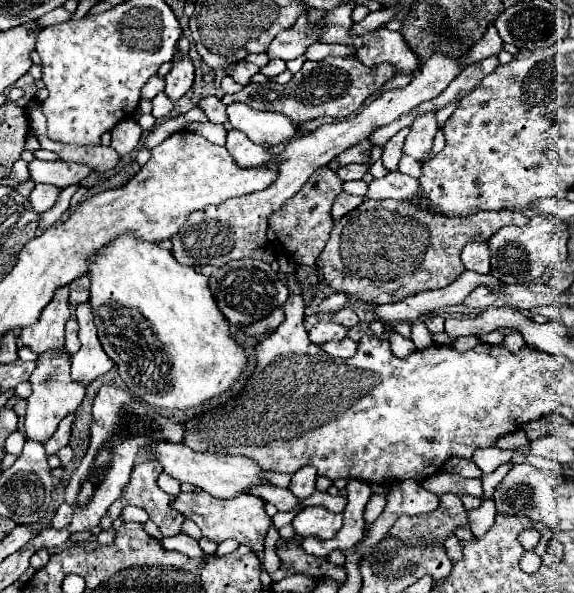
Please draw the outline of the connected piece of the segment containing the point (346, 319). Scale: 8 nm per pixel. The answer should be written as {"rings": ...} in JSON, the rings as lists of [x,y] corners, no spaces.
{"rings":[[[342,308],[340,312],[334,312],[334,314],[332,314],[332,320],[334,320],[336,324],[338,324],[338,322],[344,324],[344,328],[348,328],[348,330],[358,324],[358,316],[356,316],[350,308]]]}

